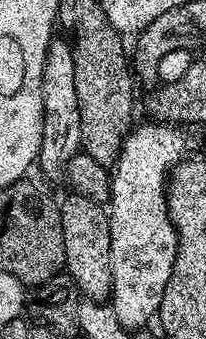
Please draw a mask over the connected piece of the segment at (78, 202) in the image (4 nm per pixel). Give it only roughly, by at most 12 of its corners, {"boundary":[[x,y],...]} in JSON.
{"boundary":[[70,192],[61,200],[65,273],[83,299],[112,288],[107,207]]}

